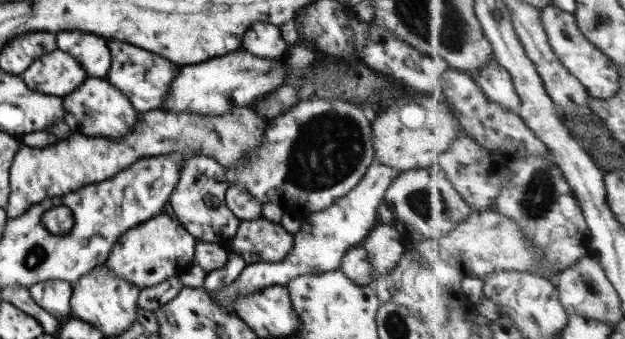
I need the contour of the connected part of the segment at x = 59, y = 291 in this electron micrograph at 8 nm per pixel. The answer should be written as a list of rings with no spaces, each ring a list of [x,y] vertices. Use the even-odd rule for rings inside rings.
[[[49,280],[32,285],[32,288],[28,289],[32,300],[53,317],[67,320],[72,316],[70,300],[73,288],[70,282]]]

